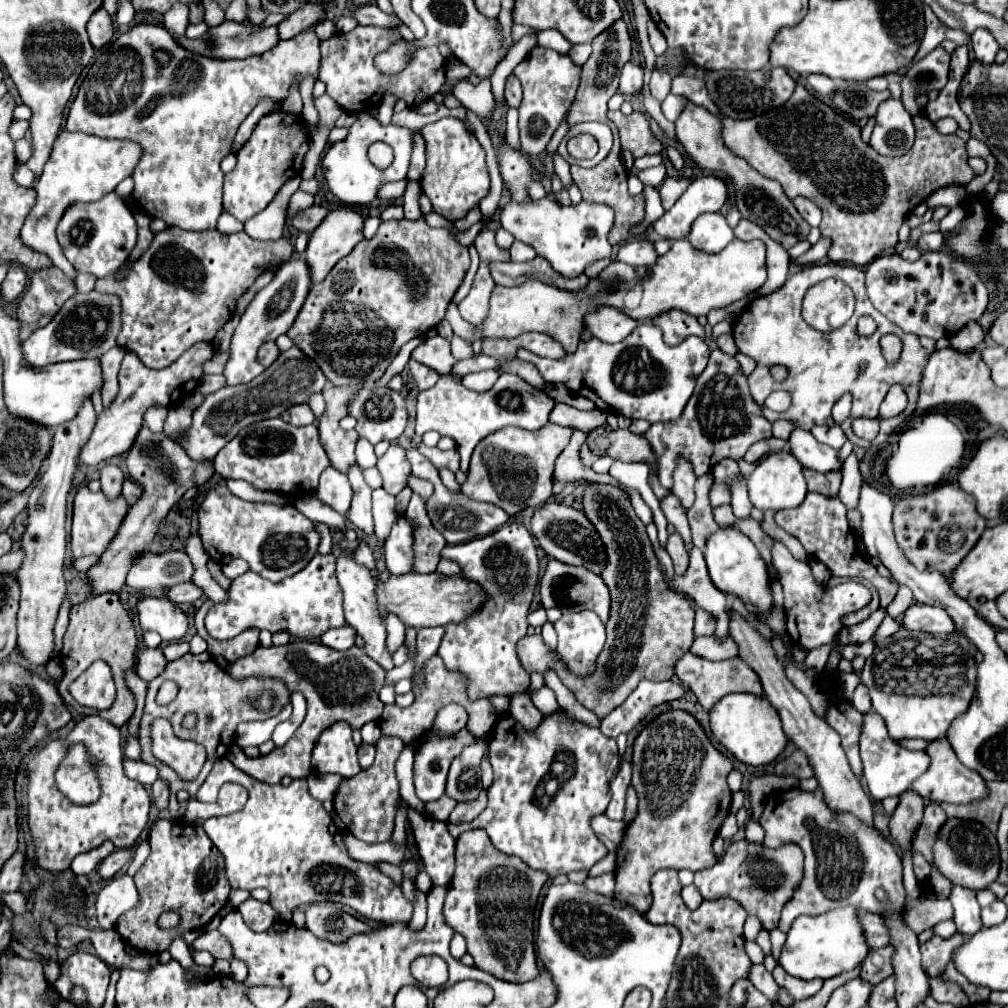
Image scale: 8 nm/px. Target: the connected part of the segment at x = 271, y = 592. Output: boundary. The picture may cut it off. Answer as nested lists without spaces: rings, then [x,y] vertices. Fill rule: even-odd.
[[[315,554],[301,572],[281,580],[269,582],[259,574],[247,570],[245,574],[231,580],[227,590],[227,600],[213,604],[205,616],[207,632],[217,640],[227,640],[243,630],[259,628],[269,632],[289,632],[295,638],[319,638],[329,628],[345,626],[343,614],[343,590],[335,574],[335,556],[333,554]]]

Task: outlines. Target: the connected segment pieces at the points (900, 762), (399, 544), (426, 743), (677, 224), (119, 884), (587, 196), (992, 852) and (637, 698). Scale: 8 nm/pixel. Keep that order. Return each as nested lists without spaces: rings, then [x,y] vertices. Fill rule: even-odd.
[[[877,712],[863,714],[863,728],[861,728],[861,762],[863,762],[863,776],[869,788],[869,794],[875,800],[883,800],[887,796],[899,796],[911,788],[911,784],[925,774],[931,766],[931,758],[925,750],[907,750],[895,740],[889,738],[887,726]]]
[[[399,516],[385,542],[385,562],[391,574],[401,576],[413,572],[413,562],[415,562],[413,546],[415,546],[413,526],[403,516]]]
[[[431,730],[421,738],[421,744],[415,752],[415,792],[427,804],[439,800],[445,794],[445,778],[449,772],[449,764],[457,754],[461,754],[463,746],[473,742],[473,734],[469,730],[461,730],[457,736],[439,738]]]
[[[705,174],[691,182],[675,206],[665,212],[651,228],[669,240],[679,240],[689,234],[691,222],[703,212],[719,212],[727,202],[727,180],[715,174]]]
[[[129,874],[111,878],[97,894],[97,922],[101,928],[115,928],[121,914],[139,904],[139,892]]]
[[[611,124],[611,128],[613,128],[613,138],[615,140],[613,140],[613,148],[611,148],[609,156],[603,162],[599,162],[595,168],[589,168],[589,170],[579,168],[579,166],[571,166],[571,176],[573,176],[573,182],[577,184],[577,188],[581,190],[585,202],[607,204],[607,206],[611,206],[615,210],[615,222],[613,222],[613,228],[611,228],[611,232],[607,236],[609,242],[615,246],[615,244],[621,244],[621,242],[625,242],[629,238],[629,234],[627,234],[629,226],[643,220],[645,210],[643,210],[643,196],[631,196],[627,192],[627,176],[629,176],[629,172],[627,172],[627,168],[625,168],[625,164],[621,160],[621,144],[619,144],[617,130],[615,130],[613,124]]]
[[[949,818],[941,826],[937,840],[933,844],[933,864],[953,884],[971,890],[987,888],[997,878],[997,870],[999,870],[999,846],[995,834],[975,820]]]
[[[643,680],[635,692],[627,698],[625,704],[613,710],[613,714],[605,716],[601,720],[599,730],[611,738],[617,738],[621,732],[629,732],[635,728],[655,704],[673,700],[683,696],[685,688],[675,682],[675,680],[663,680],[663,682],[653,682],[653,680]]]

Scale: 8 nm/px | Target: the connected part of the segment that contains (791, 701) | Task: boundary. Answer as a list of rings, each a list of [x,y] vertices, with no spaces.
[[[731,610],[731,620],[729,620],[729,628],[731,628],[731,636],[735,638],[735,642],[739,644],[739,658],[743,658],[745,662],[751,662],[753,670],[757,670],[761,684],[763,684],[763,692],[769,698],[769,702],[777,708],[781,722],[783,722],[783,730],[789,736],[789,740],[801,748],[803,752],[807,752],[811,766],[815,770],[815,778],[819,780],[819,786],[825,794],[827,804],[833,810],[847,810],[851,814],[855,814],[857,818],[865,820],[865,822],[873,822],[873,810],[871,810],[871,800],[865,794],[865,790],[861,788],[859,778],[853,774],[847,756],[841,748],[841,738],[837,732],[831,730],[831,726],[827,726],[825,720],[821,720],[819,716],[815,716],[815,712],[811,710],[807,698],[787,680],[783,666],[779,664],[775,650],[771,648],[771,642],[763,640],[735,610]]]

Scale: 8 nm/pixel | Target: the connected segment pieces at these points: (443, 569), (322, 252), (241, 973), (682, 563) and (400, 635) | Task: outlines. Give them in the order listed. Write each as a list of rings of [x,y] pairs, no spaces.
[[[443,558],[439,562],[439,566],[437,566],[437,572],[439,574],[445,574],[445,576],[455,576],[455,574],[461,572],[461,566],[457,566],[457,562],[453,562],[449,558]]]
[[[333,210],[325,216],[325,222],[317,226],[317,230],[311,232],[307,250],[305,250],[305,260],[309,262],[311,268],[311,278],[313,282],[321,282],[329,270],[343,258],[347,256],[359,242],[363,240],[363,216],[355,210]]]
[[[233,958],[230,962],[230,970],[230,975],[233,976],[235,980],[239,980],[239,982],[245,980],[245,976],[247,976],[247,966],[243,961]]]
[[[673,532],[667,540],[667,546],[665,550],[669,552],[671,560],[673,560],[673,568],[675,568],[675,574],[683,574],[687,570],[687,564],[689,564],[689,558],[687,558],[687,552],[685,552],[685,546],[683,546],[683,540],[677,532]]]
[[[387,612],[385,614],[385,624],[387,624],[387,638],[389,638],[389,650],[395,652],[403,642],[405,642],[405,624],[399,620],[397,614]]]

